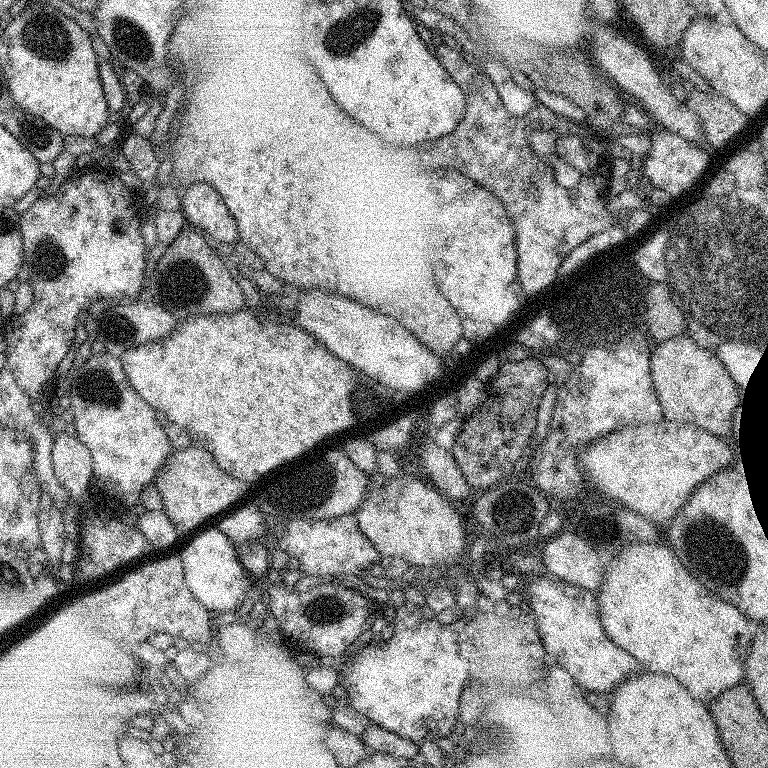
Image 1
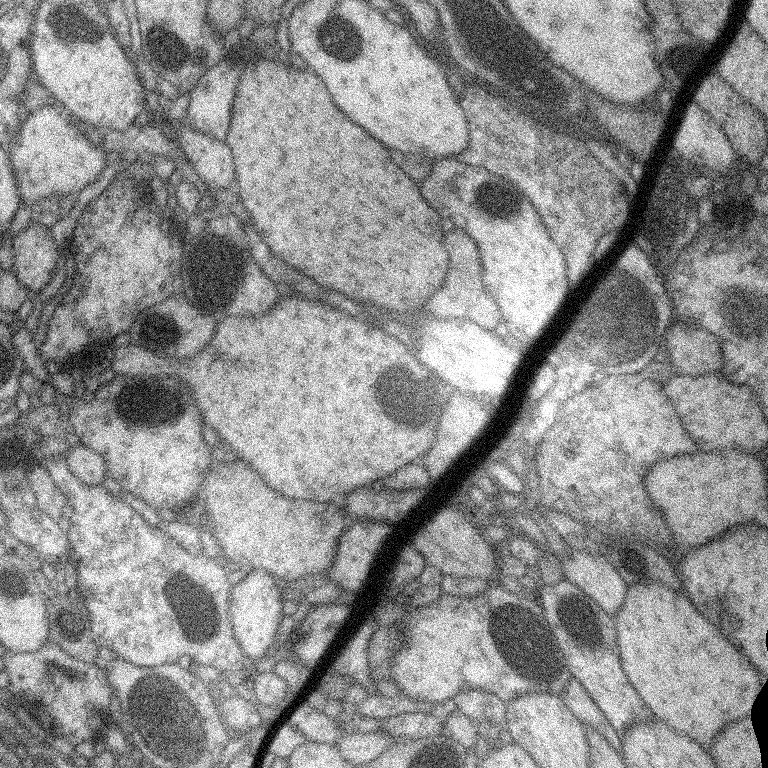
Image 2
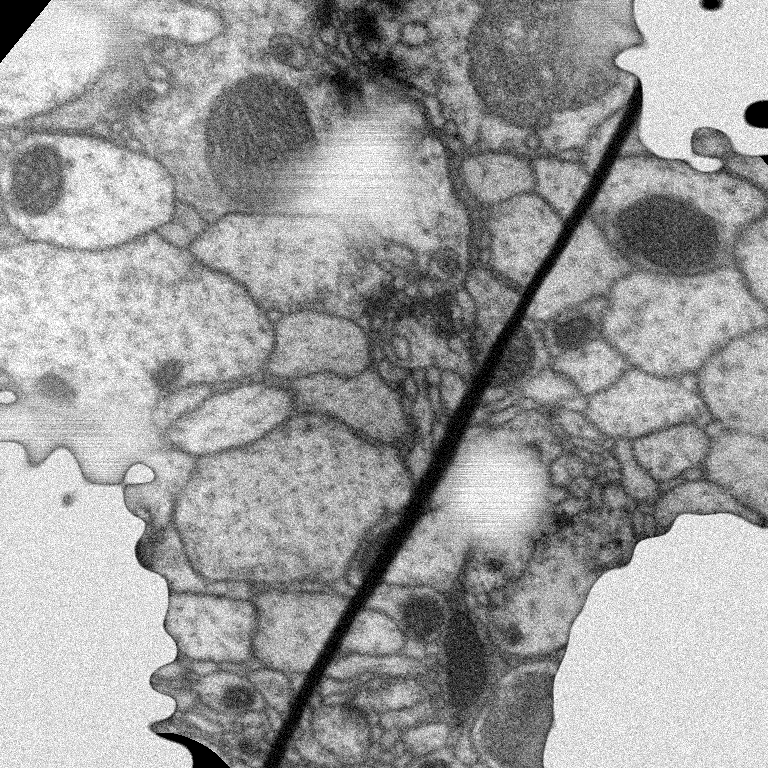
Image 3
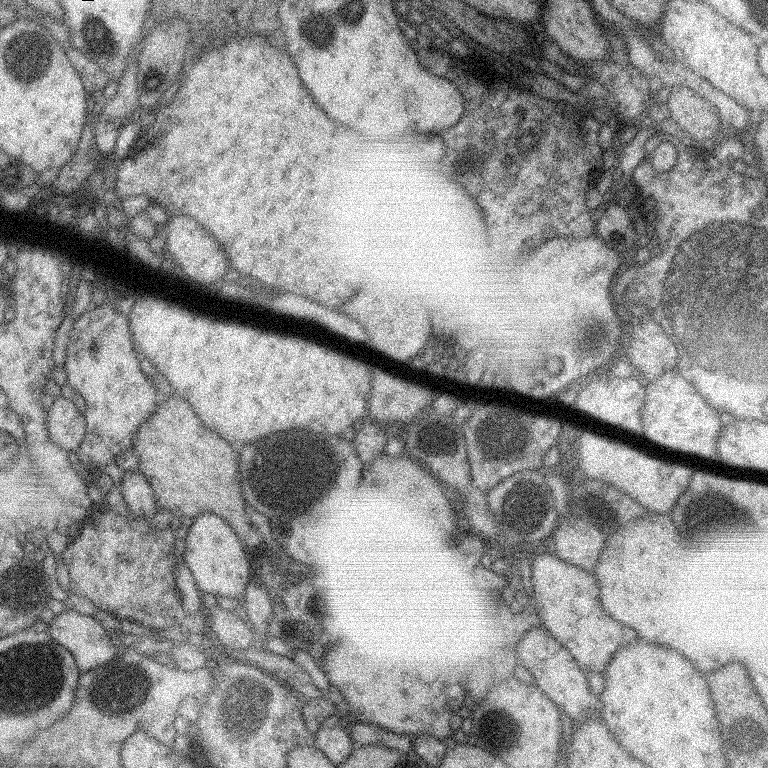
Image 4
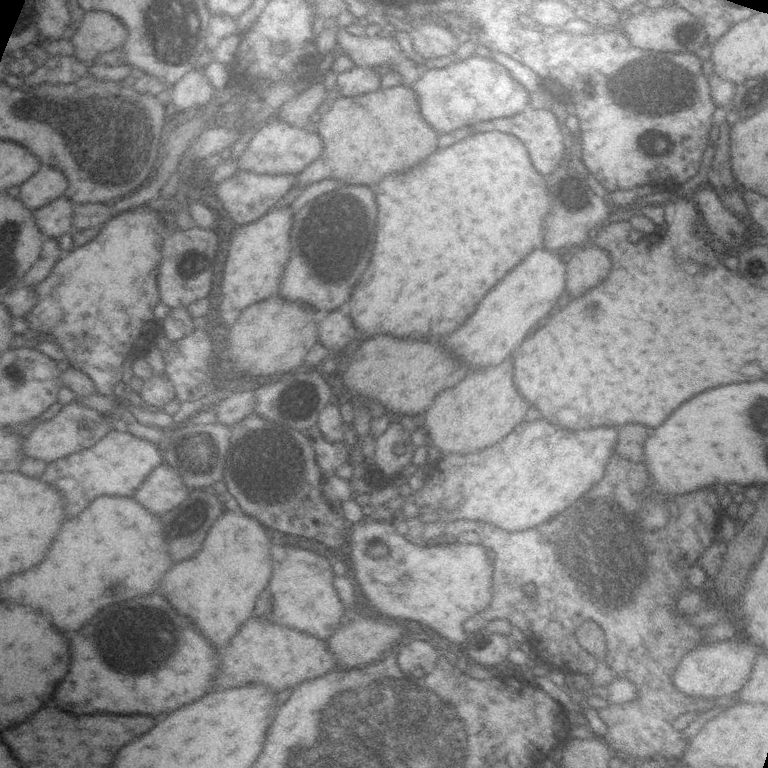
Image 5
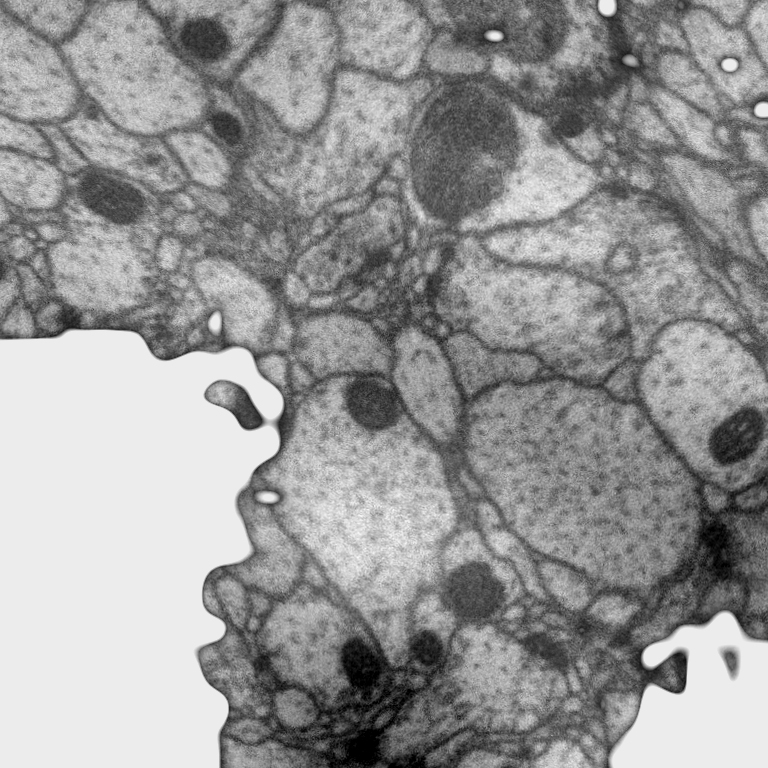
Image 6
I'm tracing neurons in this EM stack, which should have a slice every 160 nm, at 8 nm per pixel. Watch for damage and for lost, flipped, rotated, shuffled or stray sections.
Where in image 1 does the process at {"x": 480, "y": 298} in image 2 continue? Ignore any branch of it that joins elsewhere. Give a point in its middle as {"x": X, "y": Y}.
{"x": 428, "y": 318}

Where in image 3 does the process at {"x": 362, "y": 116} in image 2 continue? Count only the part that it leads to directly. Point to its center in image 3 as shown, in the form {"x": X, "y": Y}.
{"x": 75, "y": 189}

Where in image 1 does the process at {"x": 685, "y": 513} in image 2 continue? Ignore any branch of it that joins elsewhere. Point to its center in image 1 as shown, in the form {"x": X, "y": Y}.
{"x": 649, "y": 470}

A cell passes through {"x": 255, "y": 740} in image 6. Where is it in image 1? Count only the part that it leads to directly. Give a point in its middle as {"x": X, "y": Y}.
{"x": 51, "y": 525}

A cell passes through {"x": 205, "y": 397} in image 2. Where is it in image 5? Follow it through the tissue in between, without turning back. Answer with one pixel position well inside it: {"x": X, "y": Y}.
{"x": 450, "y": 227}

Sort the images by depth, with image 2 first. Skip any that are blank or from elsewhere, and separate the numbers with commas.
2, 6, 1, 4, 5, 3

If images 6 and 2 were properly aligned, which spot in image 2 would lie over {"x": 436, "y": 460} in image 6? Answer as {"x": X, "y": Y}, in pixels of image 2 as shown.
{"x": 340, "y": 316}

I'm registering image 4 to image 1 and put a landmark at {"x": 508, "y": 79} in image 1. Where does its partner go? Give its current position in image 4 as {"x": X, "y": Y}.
{"x": 496, "y": 78}

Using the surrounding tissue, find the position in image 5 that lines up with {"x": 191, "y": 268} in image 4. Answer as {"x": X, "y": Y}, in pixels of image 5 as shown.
{"x": 589, "y": 251}

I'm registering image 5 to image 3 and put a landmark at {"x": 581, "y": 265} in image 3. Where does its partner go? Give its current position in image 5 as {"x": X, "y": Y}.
{"x": 219, "y": 568}

